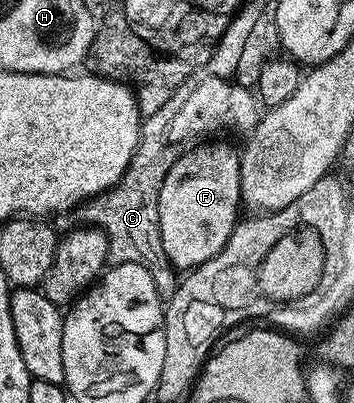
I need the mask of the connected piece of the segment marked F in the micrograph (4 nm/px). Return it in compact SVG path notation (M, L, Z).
M219 140L204 141L180 153L161 184L161 248L163 256L179 272L193 270L217 256L241 218L240 151L227 142L215 141Z

